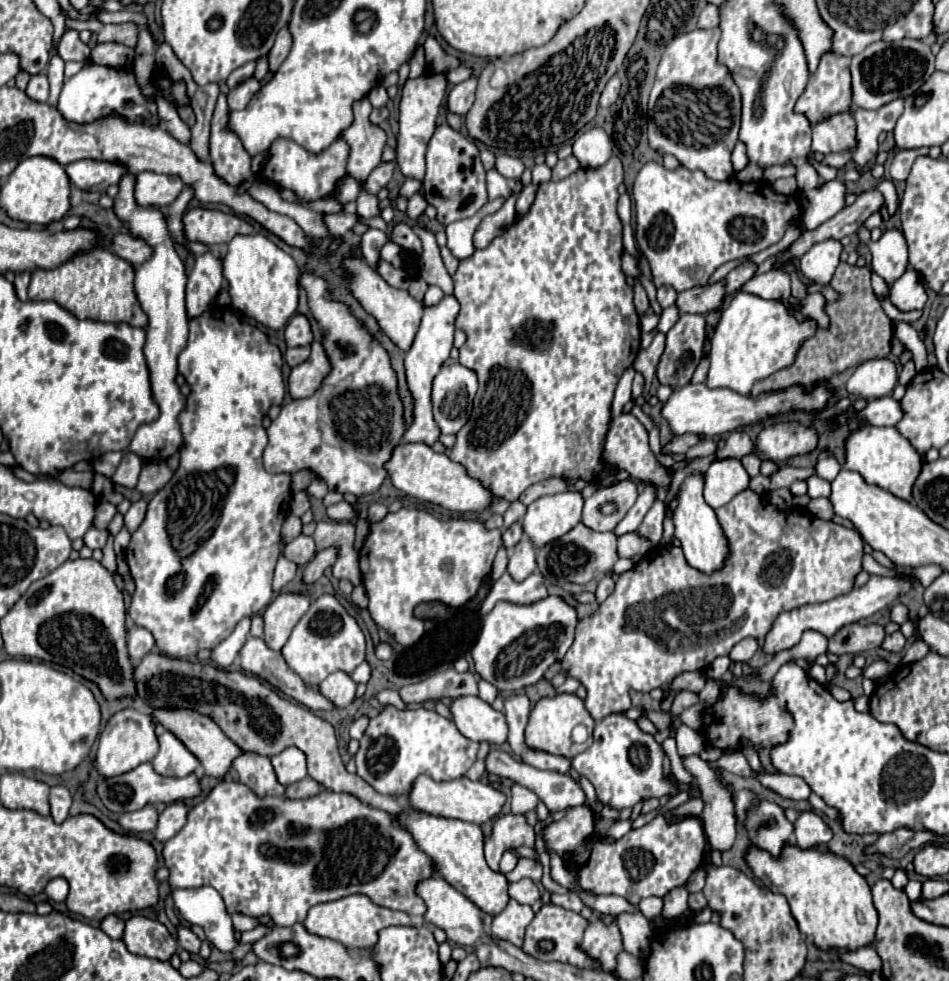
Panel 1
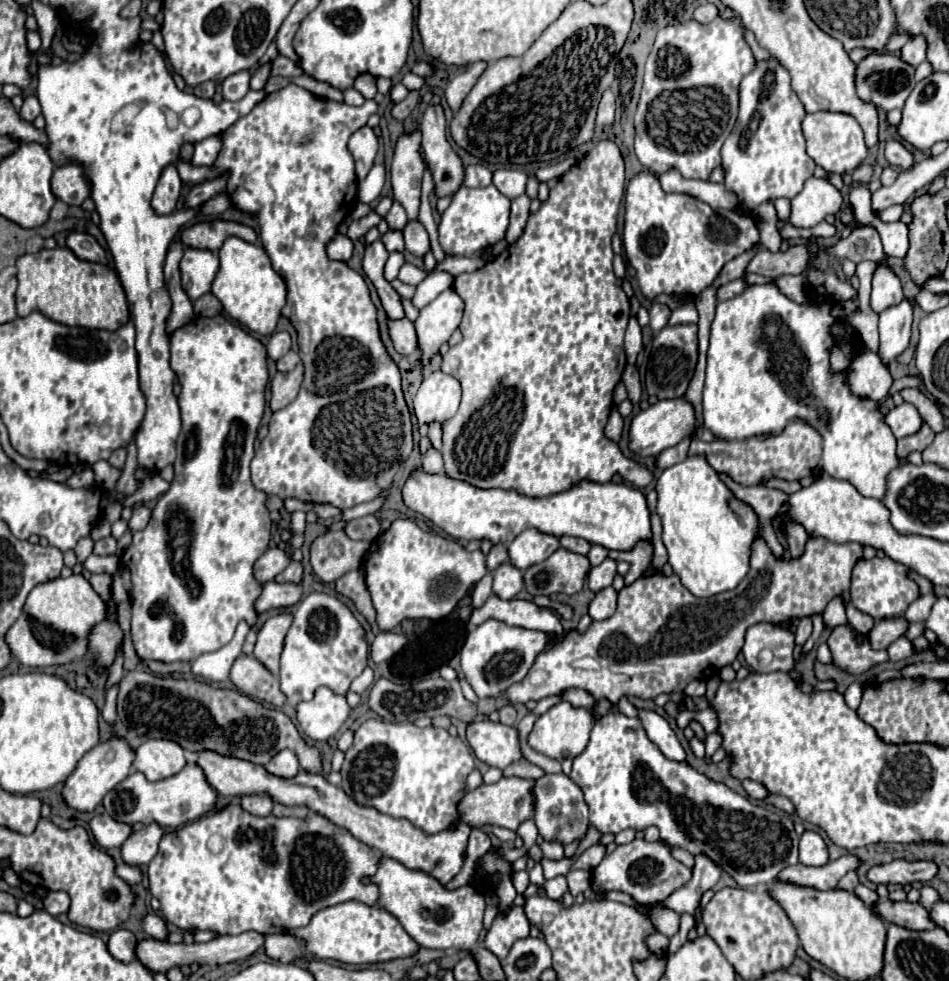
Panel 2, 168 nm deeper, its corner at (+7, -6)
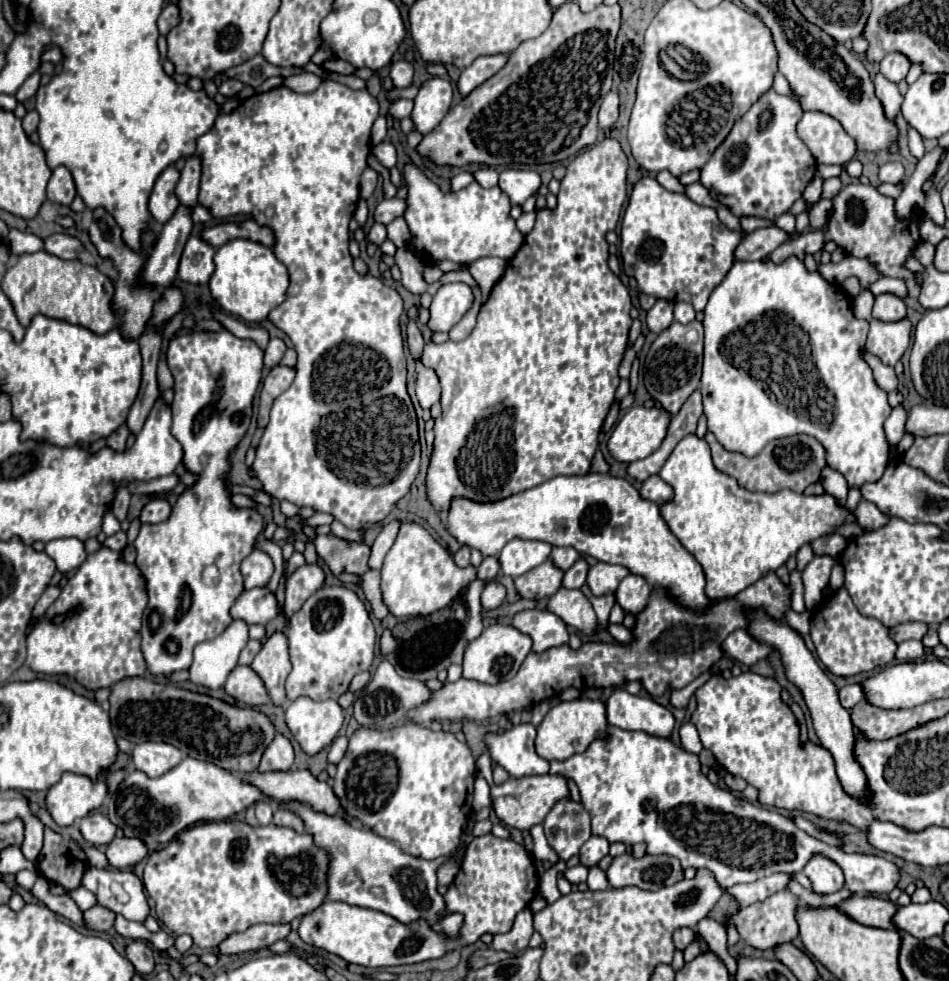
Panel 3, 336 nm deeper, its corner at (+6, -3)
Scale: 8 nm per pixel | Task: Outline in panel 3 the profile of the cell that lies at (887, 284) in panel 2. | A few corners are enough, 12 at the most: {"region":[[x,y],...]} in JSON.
{"region":[[890,293],[876,295],[872,317],[900,321],[906,305]]}

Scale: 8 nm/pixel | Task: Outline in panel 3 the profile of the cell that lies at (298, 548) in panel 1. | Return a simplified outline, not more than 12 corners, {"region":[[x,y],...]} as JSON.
{"region":[[254,549],[240,563],[244,589],[268,585],[274,563]]}

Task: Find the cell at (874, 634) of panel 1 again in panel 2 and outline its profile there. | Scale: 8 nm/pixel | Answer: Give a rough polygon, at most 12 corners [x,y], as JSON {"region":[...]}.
{"region":[[905,618],[881,620],[869,632],[873,650],[903,636]]}

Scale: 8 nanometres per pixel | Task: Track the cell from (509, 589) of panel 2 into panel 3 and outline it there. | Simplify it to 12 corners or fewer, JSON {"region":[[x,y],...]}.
{"region":[[488,583],[482,591],[482,609],[496,609],[506,599],[500,583]]}

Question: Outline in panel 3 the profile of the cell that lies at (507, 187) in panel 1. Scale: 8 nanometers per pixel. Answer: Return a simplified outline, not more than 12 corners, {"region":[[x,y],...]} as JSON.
{"region":[[406,165],[416,257],[512,259],[524,235],[508,195],[442,193]]}

